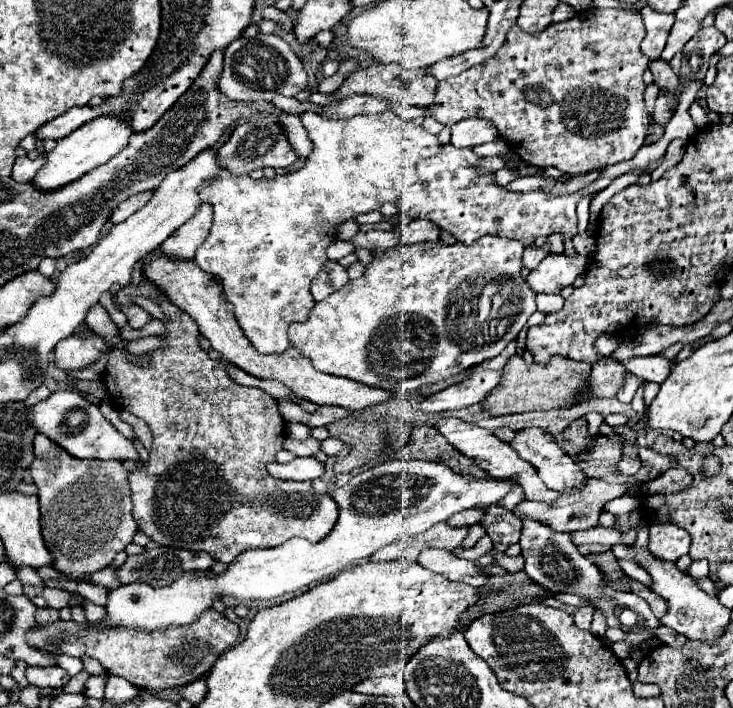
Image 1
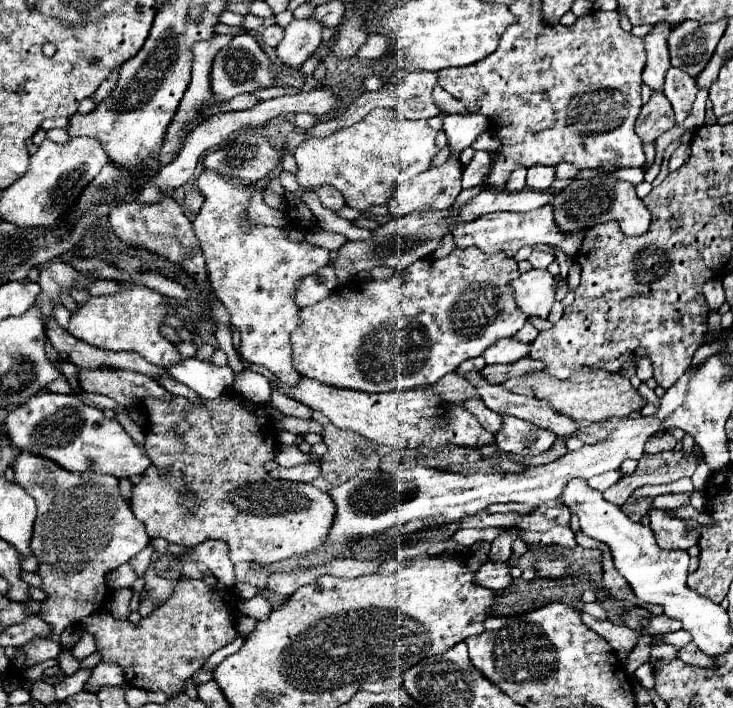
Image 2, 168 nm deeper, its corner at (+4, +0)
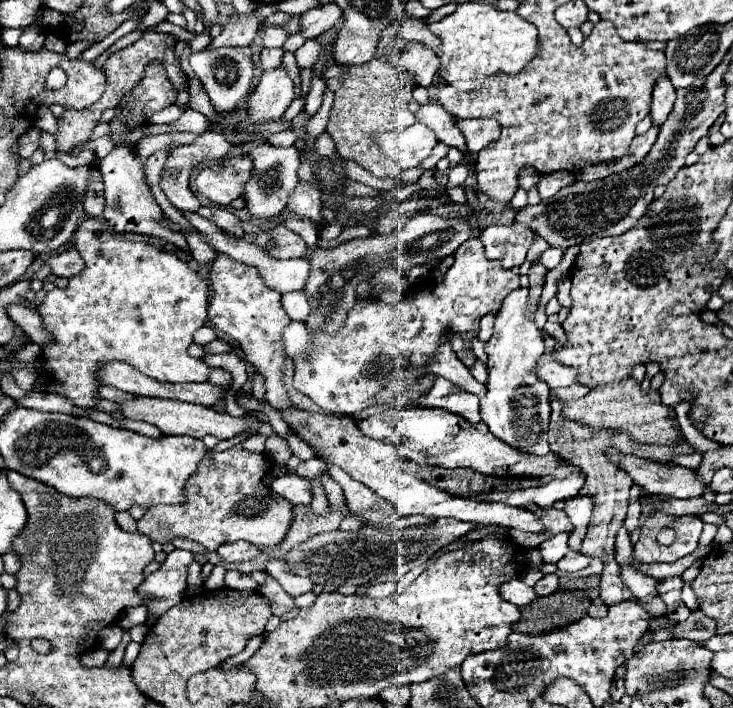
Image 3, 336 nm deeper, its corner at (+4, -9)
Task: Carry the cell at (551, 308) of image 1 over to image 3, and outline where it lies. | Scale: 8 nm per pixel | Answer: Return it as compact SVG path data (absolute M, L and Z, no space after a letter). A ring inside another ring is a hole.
M547 320L547 324L545 324L545 332L547 332L549 336L553 336L557 342L561 342L561 344L565 342L565 330L561 328L561 324Z

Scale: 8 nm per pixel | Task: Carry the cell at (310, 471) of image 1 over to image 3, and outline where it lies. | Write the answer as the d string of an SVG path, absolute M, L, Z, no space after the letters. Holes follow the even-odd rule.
M295 474L273 478L269 488L275 494L287 498L293 506L303 506L303 504L309 504L313 500L313 486L311 486L311 482L305 480L305 478L295 476Z

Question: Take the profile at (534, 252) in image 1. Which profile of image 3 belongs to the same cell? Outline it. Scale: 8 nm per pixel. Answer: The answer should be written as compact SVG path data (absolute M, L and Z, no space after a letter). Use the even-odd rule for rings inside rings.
M549 246L549 248L543 252L541 262L543 262L543 266L545 266L547 270L557 268L559 262L563 260L563 254L565 254L565 248L561 248L561 246Z

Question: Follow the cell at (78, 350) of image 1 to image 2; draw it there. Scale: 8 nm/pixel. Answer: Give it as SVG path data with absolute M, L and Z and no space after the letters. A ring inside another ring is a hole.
M79 367L77 369L77 381L83 391L87 393L99 393L115 399L119 405L131 407L141 403L145 397L169 397L167 393L153 377L147 377L143 373L133 371L117 371L109 367Z

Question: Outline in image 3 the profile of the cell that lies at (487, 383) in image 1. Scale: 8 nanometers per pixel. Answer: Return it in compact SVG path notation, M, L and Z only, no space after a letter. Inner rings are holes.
M547 360L547 362L537 364L537 376L541 376L541 380L545 380L545 384L549 384L551 388L573 386L579 382L577 368L565 366L557 360Z

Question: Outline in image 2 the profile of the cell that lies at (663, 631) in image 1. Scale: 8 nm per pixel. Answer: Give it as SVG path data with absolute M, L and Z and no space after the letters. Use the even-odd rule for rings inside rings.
M689 643L683 649L679 649L677 659L681 659L683 663L689 663L689 665L695 665L695 667L711 667L713 665L711 657L705 655L703 651L699 651L699 647L695 643Z

